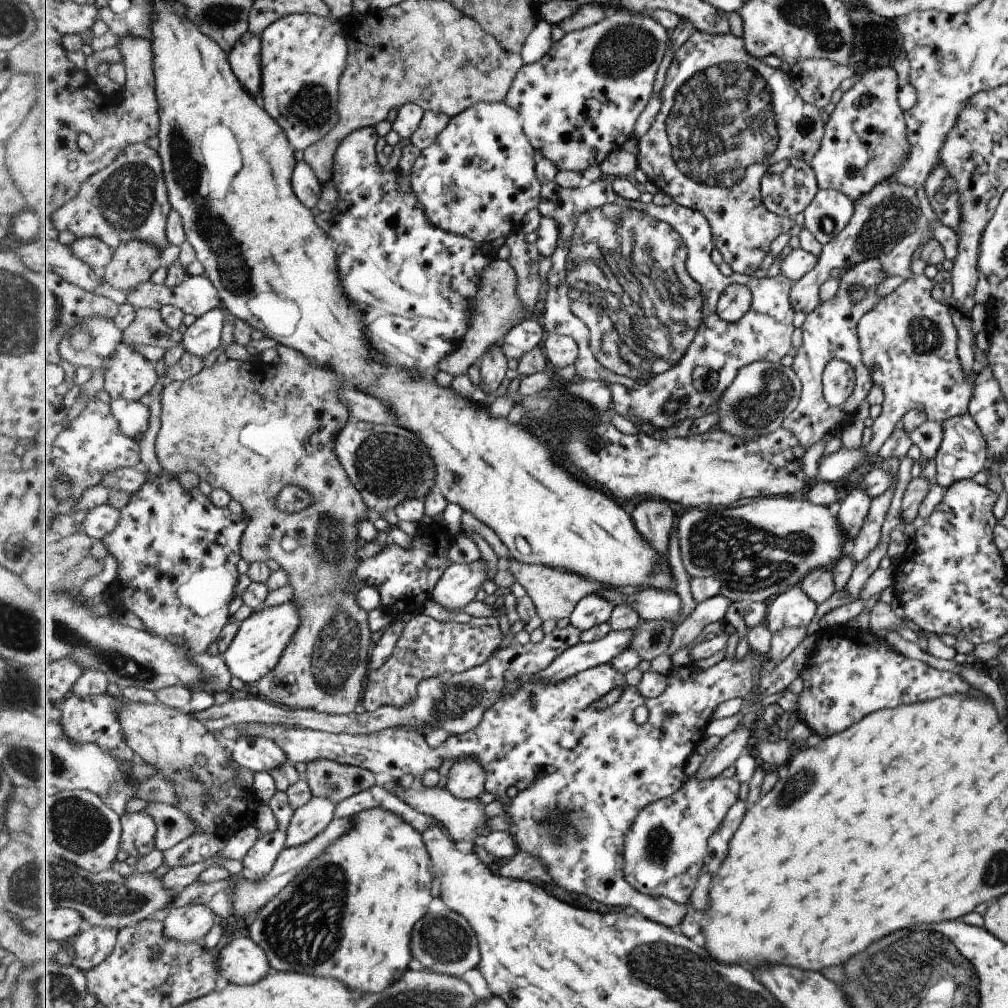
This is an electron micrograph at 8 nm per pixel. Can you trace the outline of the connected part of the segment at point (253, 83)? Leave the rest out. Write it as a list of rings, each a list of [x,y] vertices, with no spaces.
[[[247,32],[229,54],[232,70],[245,90],[261,100],[263,89],[262,38]]]

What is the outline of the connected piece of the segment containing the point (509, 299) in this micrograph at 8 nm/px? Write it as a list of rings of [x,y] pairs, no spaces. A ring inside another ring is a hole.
[[[495,257],[491,267],[488,267],[482,275],[480,292],[474,301],[474,316],[469,333],[457,348],[455,353],[444,359],[440,365],[441,370],[449,373],[454,378],[467,375],[472,367],[482,365],[483,358],[489,350],[496,345],[502,344],[507,334],[521,322],[527,321],[532,315],[522,302],[518,293],[519,278],[518,272],[508,260],[499,260]]]

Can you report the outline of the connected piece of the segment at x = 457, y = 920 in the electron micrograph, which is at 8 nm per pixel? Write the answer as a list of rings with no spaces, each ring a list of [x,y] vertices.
[[[449,908],[441,914],[428,913],[423,917],[415,925],[413,938],[415,950],[411,948],[411,952],[415,952],[415,958],[421,960],[420,963],[425,968],[435,973],[463,976],[465,972],[478,968],[482,961],[479,939],[471,928],[471,923],[462,914]]]

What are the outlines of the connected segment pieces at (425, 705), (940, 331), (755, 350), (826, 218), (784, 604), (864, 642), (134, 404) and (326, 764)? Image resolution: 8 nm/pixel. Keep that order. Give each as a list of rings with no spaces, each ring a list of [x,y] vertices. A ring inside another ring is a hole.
[[[573,624],[544,636],[541,642],[528,642],[521,645],[513,642],[507,648],[499,648],[483,665],[474,667],[463,673],[443,672],[438,676],[424,679],[418,687],[417,697],[414,702],[404,708],[383,706],[377,711],[365,711],[363,714],[350,713],[337,715],[321,713],[312,709],[293,709],[286,705],[277,705],[264,698],[250,697],[245,700],[230,700],[226,704],[213,704],[209,709],[197,713],[195,716],[206,724],[211,733],[223,732],[226,727],[240,723],[268,723],[273,725],[287,725],[327,733],[371,735],[386,729],[407,728],[414,731],[431,729],[443,730],[451,735],[463,735],[473,731],[483,722],[484,715],[489,711],[504,694],[506,684],[503,674],[515,671],[524,676],[533,677],[546,670],[569,648],[580,644],[583,631]]]
[[[923,273],[917,275],[912,274],[911,278],[905,279],[905,282],[895,290],[893,290],[893,292],[887,294],[883,298],[880,298],[879,302],[877,302],[877,305],[869,313],[863,314],[863,317],[858,321],[856,327],[856,336],[858,339],[858,346],[860,347],[862,364],[865,364],[865,367],[868,369],[870,378],[872,379],[872,385],[879,386],[884,395],[883,403],[881,404],[881,413],[879,414],[879,416],[877,416],[877,418],[875,418],[875,420],[873,420],[873,424],[871,424],[871,441],[867,445],[861,446],[864,448],[868,460],[875,459],[876,453],[879,451],[881,444],[883,444],[883,442],[885,442],[885,440],[887,440],[887,438],[889,438],[889,436],[894,432],[895,424],[897,424],[897,422],[899,422],[899,420],[909,410],[914,409],[917,411],[922,411],[929,421],[936,422],[945,421],[946,419],[952,417],[959,417],[967,413],[967,408],[969,402],[971,401],[971,396],[973,396],[974,394],[973,388],[974,379],[976,378],[976,376],[974,375],[974,372],[969,372],[966,374],[966,372],[961,367],[957,355],[958,332],[955,331],[955,326],[953,326],[952,324],[948,308],[931,298],[930,291],[933,284],[934,282],[928,280]]]
[[[602,176],[590,185],[584,184],[575,189],[561,187],[556,181],[542,184],[542,202],[538,211],[542,217],[552,217],[560,229],[559,247],[555,254],[550,256],[551,267],[547,272],[547,285],[543,297],[544,330],[547,334],[570,335],[578,343],[580,354],[575,364],[575,372],[584,381],[604,381],[609,384],[614,394],[615,412],[629,418],[635,424],[648,421],[661,429],[667,429],[675,426],[677,422],[681,423],[685,418],[696,419],[716,412],[719,400],[738,378],[742,367],[756,361],[779,364],[789,354],[791,346],[793,347],[791,338],[795,332],[793,320],[796,311],[790,302],[790,291],[794,283],[782,273],[774,278],[765,277],[759,280],[748,275],[723,276],[717,264],[711,260],[711,252],[717,247],[714,244],[711,224],[701,212],[675,202],[668,206],[657,206],[653,202],[645,204],[639,200],[622,198],[615,193],[613,180],[614,178]],[[619,256],[625,259],[627,267],[620,260],[616,264],[613,258],[617,260]],[[651,263],[655,268],[659,263],[657,271],[665,271],[665,287],[662,284],[663,280],[655,279],[655,288],[649,288],[653,294],[659,292],[660,298],[647,298],[647,288],[643,288],[643,282],[639,280],[641,275],[649,277]],[[735,284],[749,288],[753,297],[752,310],[747,312],[739,323],[729,323],[719,316],[718,303],[723,292]],[[612,294],[619,296],[619,303],[624,305],[624,309],[633,320],[629,337],[624,335],[623,326],[619,329],[620,325],[617,325],[617,322],[613,322],[616,324],[614,329],[606,314],[607,306],[615,308],[615,304],[609,304],[607,301],[618,301],[616,297],[611,296]],[[697,368],[701,368],[701,372],[705,374],[710,372],[707,384],[703,378],[701,388],[695,386]],[[671,402],[679,404],[679,411],[674,414],[668,414],[665,409],[666,404]]]
[[[819,189],[803,210],[802,226],[823,246],[846,229],[853,214],[853,204],[846,195]]]
[[[801,585],[768,602],[765,625],[773,634],[787,628],[805,628],[815,614],[816,604],[804,593]]]
[[[844,625],[833,629],[821,629],[817,633],[819,636],[817,636],[815,646],[804,663],[804,670],[801,674],[803,690],[799,695],[797,714],[810,733],[821,739],[841,733],[858,721],[862,721],[867,714],[880,709],[893,709],[900,705],[909,705],[955,694],[982,698],[982,693],[969,686],[957,673],[941,672],[930,668],[919,660],[906,658],[906,656],[895,652],[883,637],[877,637],[869,630],[854,630]]]
[[[118,399],[110,403],[112,416],[116,419],[123,435],[139,442],[149,430],[149,410],[142,401]]]
[[[319,760],[307,764],[307,784],[314,796],[331,798],[339,804],[371,786],[375,786],[375,774],[370,770],[341,764],[340,762]]]

